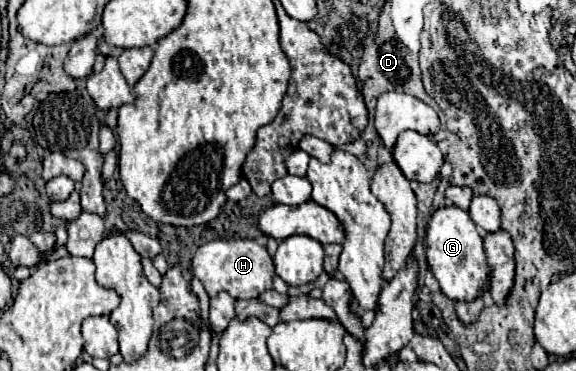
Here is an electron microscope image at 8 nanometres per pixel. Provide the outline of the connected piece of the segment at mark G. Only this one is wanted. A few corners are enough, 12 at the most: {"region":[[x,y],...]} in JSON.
{"region":[[441,207],[427,225],[427,263],[451,301],[489,289],[471,215]]}

